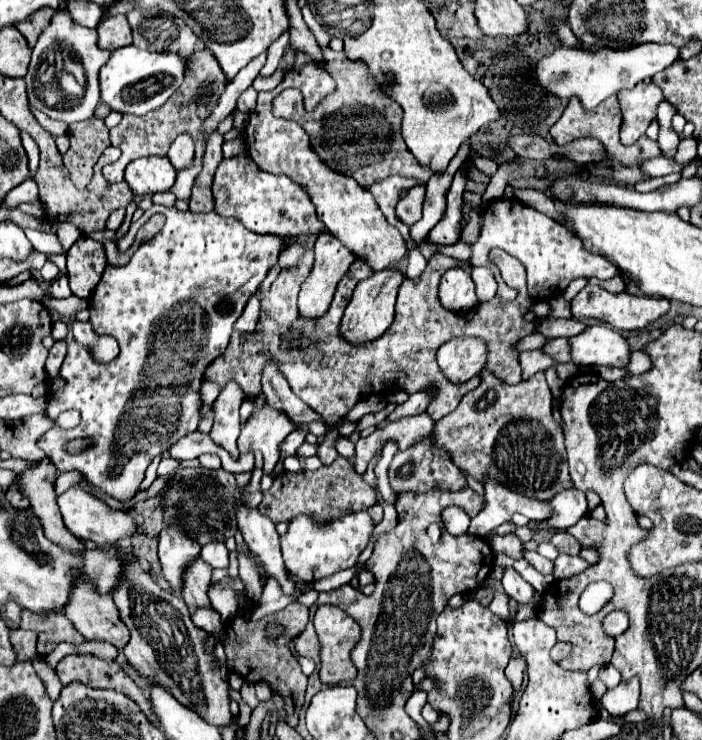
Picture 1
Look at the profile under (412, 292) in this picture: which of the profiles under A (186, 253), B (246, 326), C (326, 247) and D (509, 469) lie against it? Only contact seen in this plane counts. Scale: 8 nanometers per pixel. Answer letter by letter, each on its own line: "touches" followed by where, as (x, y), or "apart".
A: touches (221, 353)
B: touches (256, 322)
C: touches (300, 290)
D: touches (460, 400)

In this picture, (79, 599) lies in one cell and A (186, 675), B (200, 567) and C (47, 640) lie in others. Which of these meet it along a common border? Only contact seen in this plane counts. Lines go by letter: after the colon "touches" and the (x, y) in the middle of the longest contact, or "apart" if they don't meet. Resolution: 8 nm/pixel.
A: touches (121, 620)
B: apart
C: touches (73, 625)

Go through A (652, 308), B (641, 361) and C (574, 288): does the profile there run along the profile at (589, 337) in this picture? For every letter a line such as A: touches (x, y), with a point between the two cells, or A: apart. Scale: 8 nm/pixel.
A: touches (608, 325)
B: touches (628, 360)
C: apart

